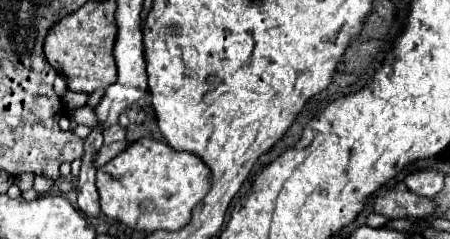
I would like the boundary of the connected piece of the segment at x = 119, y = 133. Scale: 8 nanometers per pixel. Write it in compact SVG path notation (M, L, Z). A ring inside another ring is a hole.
M119 123L105 128L103 131L104 144L124 140L126 136L126 128L123 128Z

